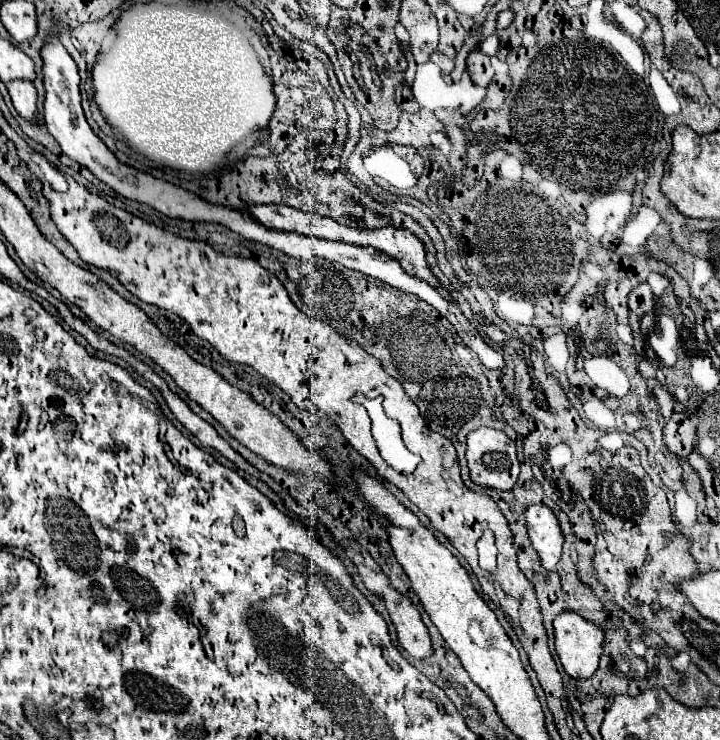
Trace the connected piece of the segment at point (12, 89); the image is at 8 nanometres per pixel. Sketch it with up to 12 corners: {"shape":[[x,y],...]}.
{"shape":[[9,81],[11,101],[25,119],[35,117],[33,83]]}

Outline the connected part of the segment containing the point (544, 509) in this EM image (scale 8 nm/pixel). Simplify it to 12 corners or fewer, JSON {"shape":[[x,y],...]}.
{"shape":[[547,505],[525,509],[525,525],[541,565],[555,571],[565,543]]}

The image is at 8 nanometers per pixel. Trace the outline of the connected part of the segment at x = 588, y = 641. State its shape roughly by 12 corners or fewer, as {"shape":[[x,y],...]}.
{"shape":[[575,611],[553,627],[565,673],[591,679],[603,631]]}

